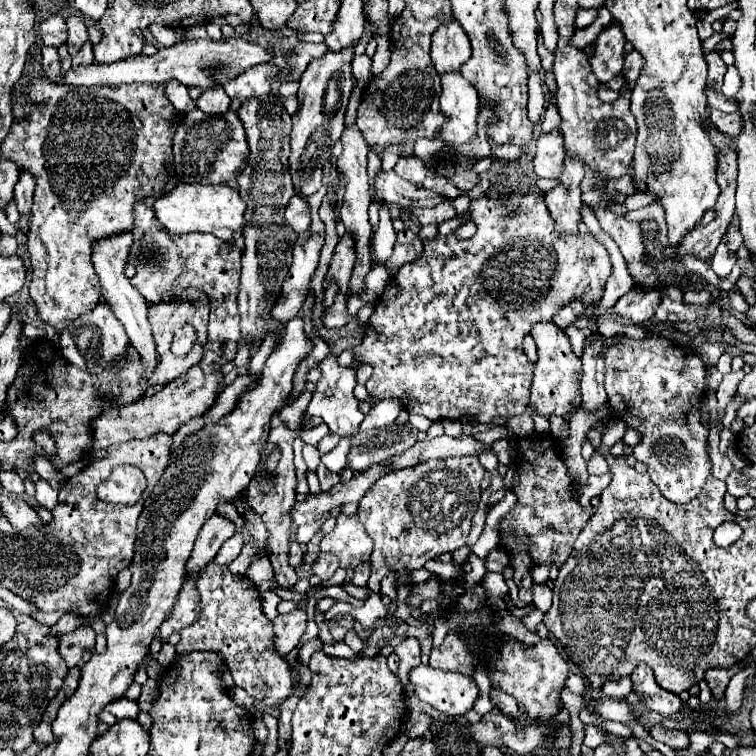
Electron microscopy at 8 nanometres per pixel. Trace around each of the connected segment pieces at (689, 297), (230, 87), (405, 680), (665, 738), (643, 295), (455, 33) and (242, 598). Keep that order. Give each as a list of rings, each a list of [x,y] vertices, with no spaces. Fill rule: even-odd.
[[[687,290],[685,296],[683,296],[683,302],[685,304],[693,304],[693,306],[703,306],[703,304],[709,304],[713,300],[713,296],[705,290]]]
[[[259,64],[255,70],[247,70],[235,80],[229,80],[223,84],[223,90],[229,94],[229,98],[267,98],[271,96],[271,84],[277,76],[277,66],[275,64]],[[259,68],[259,72],[257,72]]]
[[[405,638],[399,646],[393,648],[393,652],[399,656],[399,670],[397,670],[397,678],[403,686],[409,684],[409,670],[413,666],[421,664],[421,648],[419,642],[415,638]]]
[[[655,726],[655,728],[651,728],[651,732],[649,732],[655,740],[659,740],[659,742],[663,742],[663,744],[667,744],[667,746],[671,746],[671,748],[675,748],[675,750],[685,750],[685,748],[689,748],[689,736],[683,732],[683,730],[665,730],[665,728],[661,728],[661,726]]]
[[[631,290],[625,296],[621,296],[613,310],[617,316],[629,318],[633,324],[645,324],[653,318],[657,306],[659,306],[661,294],[659,292],[645,292],[645,290]]]
[[[457,20],[449,24],[439,24],[431,36],[431,58],[439,74],[459,70],[471,56],[471,44]]]
[[[209,564],[197,580],[201,596],[201,614],[199,618],[183,628],[181,642],[175,646],[179,654],[207,650],[223,654],[227,668],[237,686],[241,686],[249,696],[261,700],[263,704],[275,708],[279,706],[291,690],[291,674],[287,660],[279,656],[273,648],[273,628],[261,612],[261,596],[245,576],[233,576],[227,566]]]

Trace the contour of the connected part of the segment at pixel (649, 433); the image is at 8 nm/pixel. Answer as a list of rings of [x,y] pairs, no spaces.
[[[621,338],[619,344],[609,348],[607,352],[607,370],[605,370],[605,390],[607,404],[615,410],[617,418],[621,418],[629,428],[635,428],[641,436],[639,444],[633,448],[633,454],[639,462],[643,462],[651,476],[651,480],[659,486],[661,494],[677,504],[685,504],[695,498],[707,476],[711,474],[711,460],[707,456],[707,428],[701,424],[701,398],[705,388],[707,368],[699,356],[691,350],[677,346],[673,340],[665,338],[645,338],[631,340]]]

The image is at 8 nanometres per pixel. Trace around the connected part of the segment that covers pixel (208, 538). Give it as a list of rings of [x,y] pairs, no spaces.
[[[219,514],[211,516],[207,520],[207,524],[203,526],[197,542],[195,542],[195,548],[193,548],[193,554],[187,562],[187,576],[193,578],[193,574],[201,572],[209,562],[213,562],[213,558],[217,556],[221,544],[231,538],[235,532],[235,524]]]

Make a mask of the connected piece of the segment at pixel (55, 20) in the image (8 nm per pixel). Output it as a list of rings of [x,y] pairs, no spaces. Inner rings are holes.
[[[51,16],[47,18],[41,26],[39,32],[43,36],[43,44],[45,46],[53,46],[53,48],[61,48],[67,42],[67,26],[65,20],[61,16]]]

